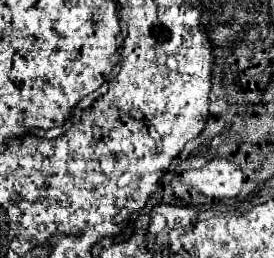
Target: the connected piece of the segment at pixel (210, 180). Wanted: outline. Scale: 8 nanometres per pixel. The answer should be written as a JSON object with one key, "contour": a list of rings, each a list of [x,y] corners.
{"contour":[[[216,157],[200,169],[182,173],[182,179],[210,197],[236,197],[244,181],[238,165],[224,157]]]}

